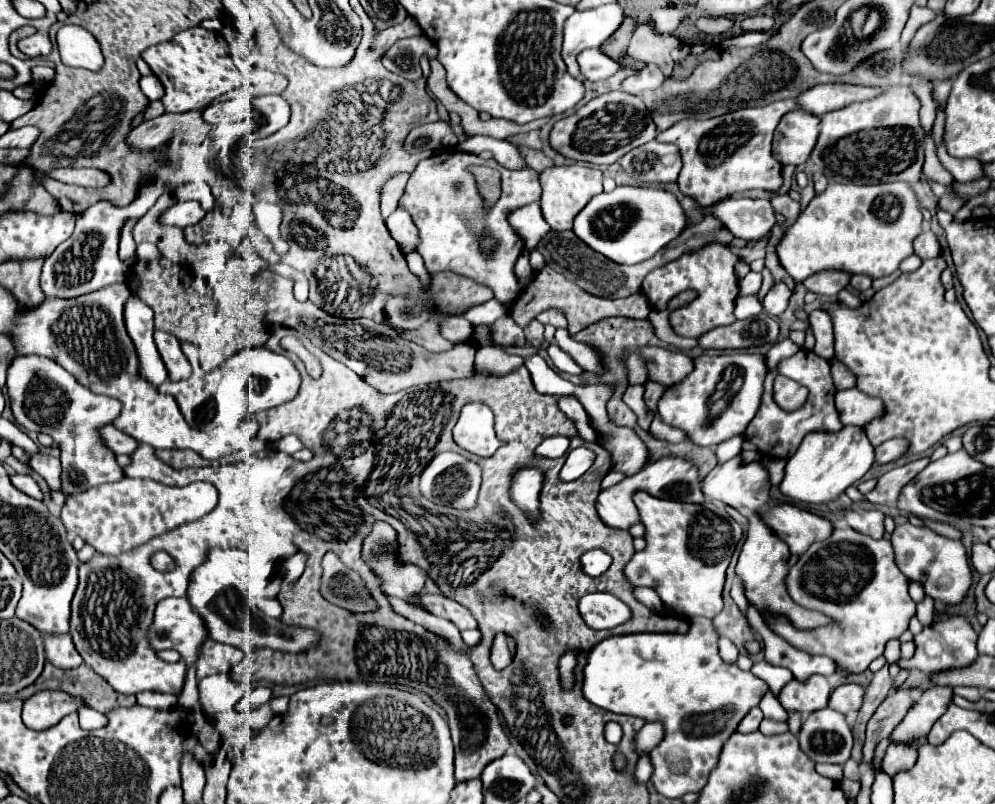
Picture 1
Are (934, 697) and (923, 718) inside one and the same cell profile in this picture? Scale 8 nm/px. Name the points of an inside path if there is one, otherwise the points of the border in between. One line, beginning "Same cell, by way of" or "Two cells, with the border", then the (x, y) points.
Same cell, by way of (923, 704)

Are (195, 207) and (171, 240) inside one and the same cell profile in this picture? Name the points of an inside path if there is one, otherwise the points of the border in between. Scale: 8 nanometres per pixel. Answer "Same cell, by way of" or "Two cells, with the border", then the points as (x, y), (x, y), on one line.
Two cells, with the border (176, 202), (173, 206), (171, 206), (162, 214), (161, 221), (164, 225), (173, 225), (184, 229)

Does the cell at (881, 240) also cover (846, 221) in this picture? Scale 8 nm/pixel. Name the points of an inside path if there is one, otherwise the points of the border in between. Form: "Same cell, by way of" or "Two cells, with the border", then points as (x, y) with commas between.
Same cell, by way of (866, 227)

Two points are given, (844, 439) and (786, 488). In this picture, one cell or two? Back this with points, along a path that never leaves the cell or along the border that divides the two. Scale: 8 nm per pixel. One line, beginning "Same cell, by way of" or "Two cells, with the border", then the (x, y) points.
Same cell, by way of (816, 470)

